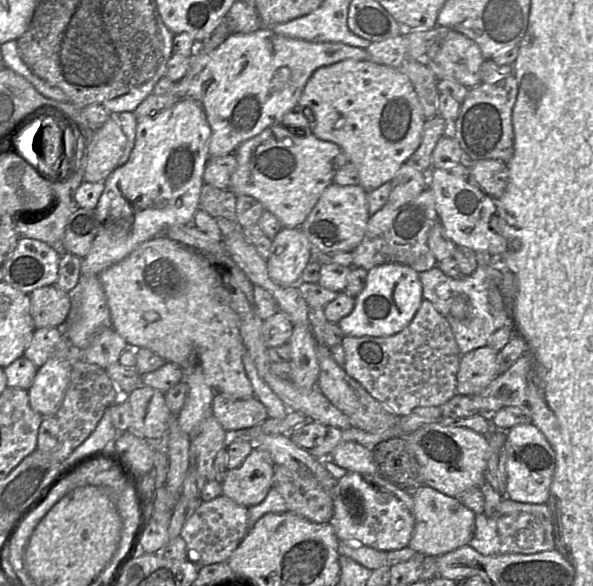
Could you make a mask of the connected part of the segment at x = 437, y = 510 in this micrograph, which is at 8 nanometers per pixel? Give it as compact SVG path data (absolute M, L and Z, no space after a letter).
M422 486L410 491L414 501L415 527L408 547L417 553L441 556L468 545L475 532L475 514L457 498Z

